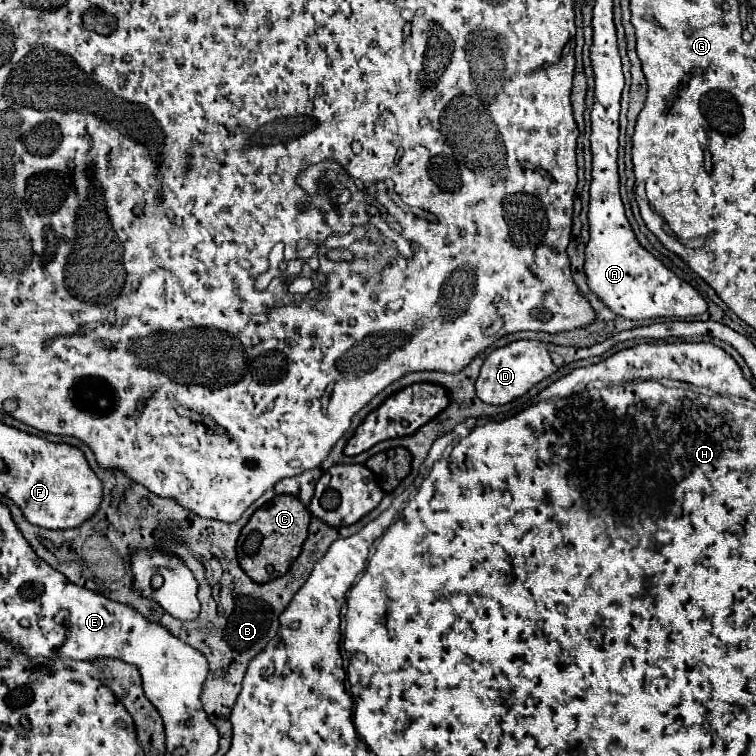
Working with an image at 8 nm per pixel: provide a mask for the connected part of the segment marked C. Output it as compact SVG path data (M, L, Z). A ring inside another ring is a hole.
M279 494L275 496L271 502L267 502L265 506L261 506L245 524L245 528L241 530L241 538L239 538L239 546L237 546L237 556L239 556L239 564L245 570L247 576L251 576L255 582L269 582L273 578L283 576L291 562L299 556L301 546L307 538L307 528L311 522L311 512L307 510L307 506L303 502L299 502L295 496L291 494ZM257 531L263 537L267 538L267 544L263 548L263 538L261 538L261 546L257 552L249 554L243 550L243 542L251 532Z

